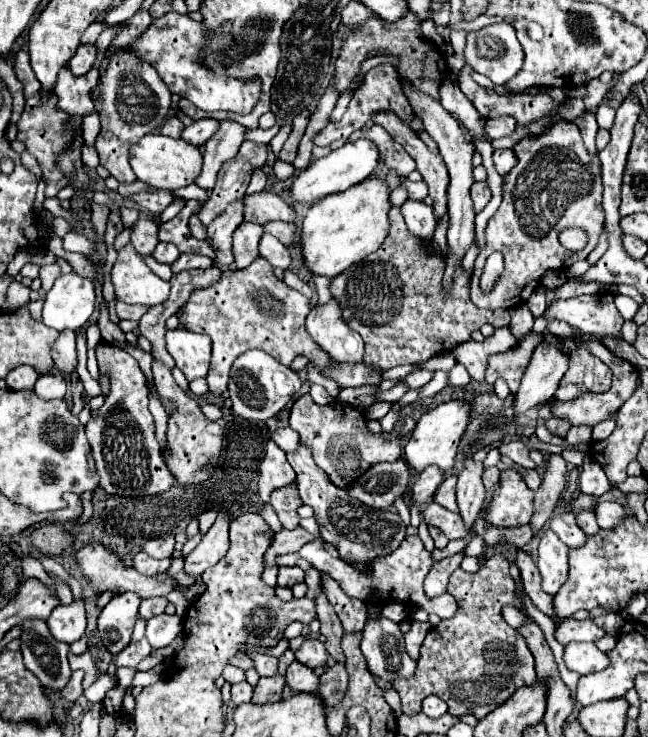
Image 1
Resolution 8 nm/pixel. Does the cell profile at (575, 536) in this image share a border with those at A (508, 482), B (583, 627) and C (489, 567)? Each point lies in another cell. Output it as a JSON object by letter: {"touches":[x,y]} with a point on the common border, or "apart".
{"A":"apart","B":"apart","C":"apart"}

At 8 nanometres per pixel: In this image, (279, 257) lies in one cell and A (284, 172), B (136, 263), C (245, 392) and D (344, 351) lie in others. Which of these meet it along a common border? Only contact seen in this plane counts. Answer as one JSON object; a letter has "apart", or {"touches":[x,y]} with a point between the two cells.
{"A":"apart","B":"apart","C":"apart","D":"apart"}

